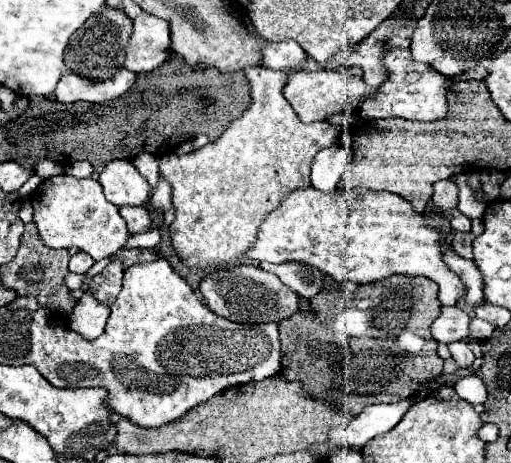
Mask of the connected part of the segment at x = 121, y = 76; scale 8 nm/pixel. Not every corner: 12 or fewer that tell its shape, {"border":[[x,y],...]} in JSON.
{"border":[[121,69],[109,81],[65,73],[55,97],[111,103],[133,87],[137,75]]}

